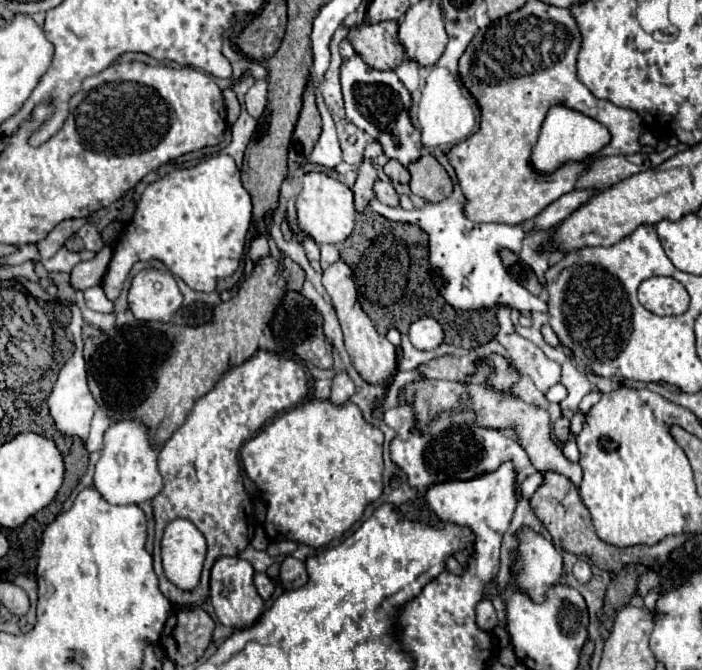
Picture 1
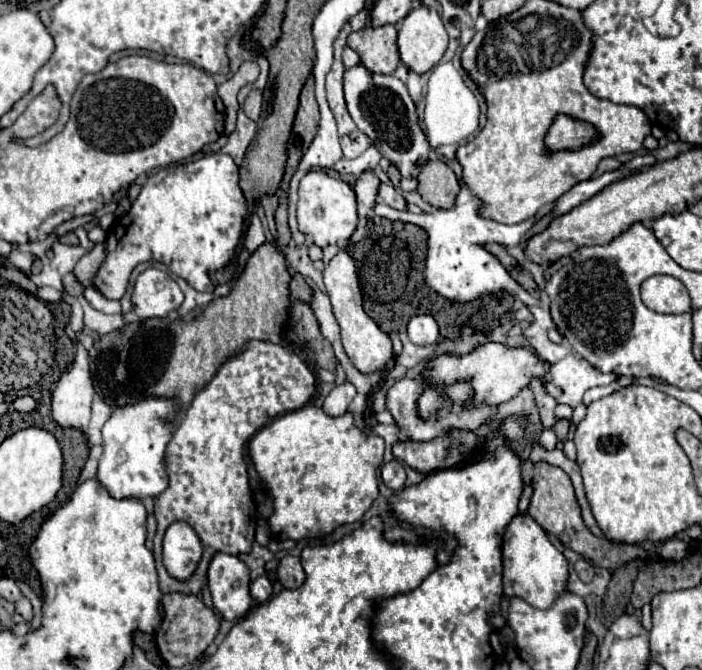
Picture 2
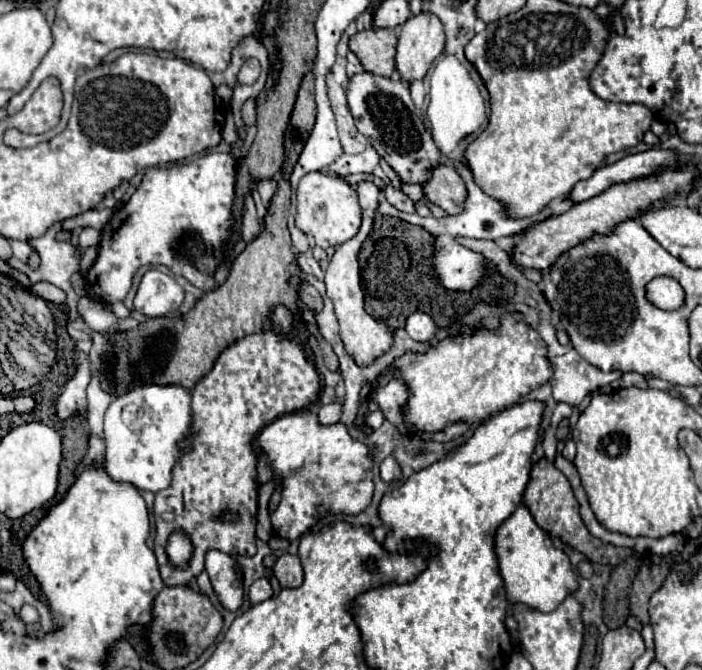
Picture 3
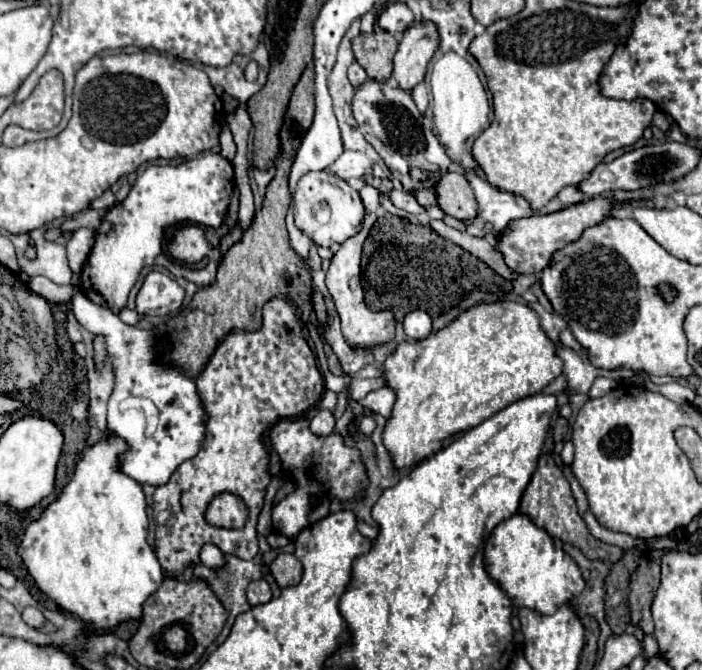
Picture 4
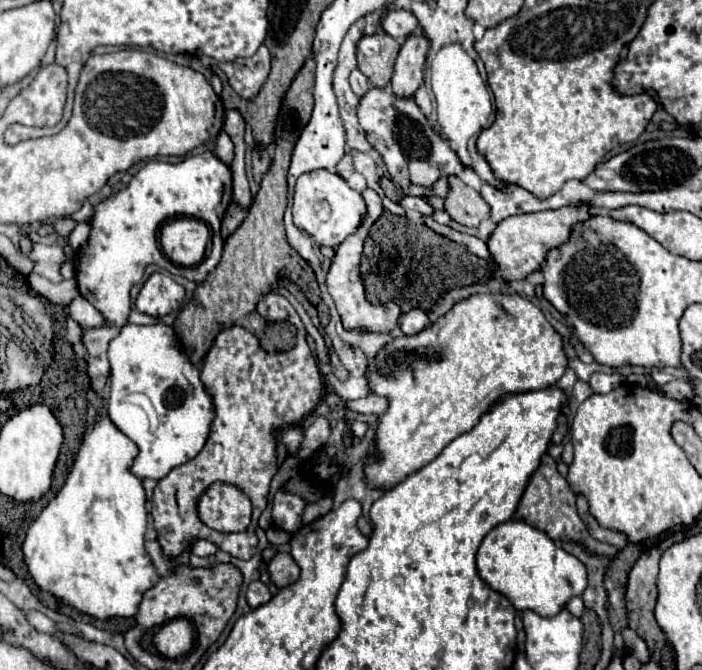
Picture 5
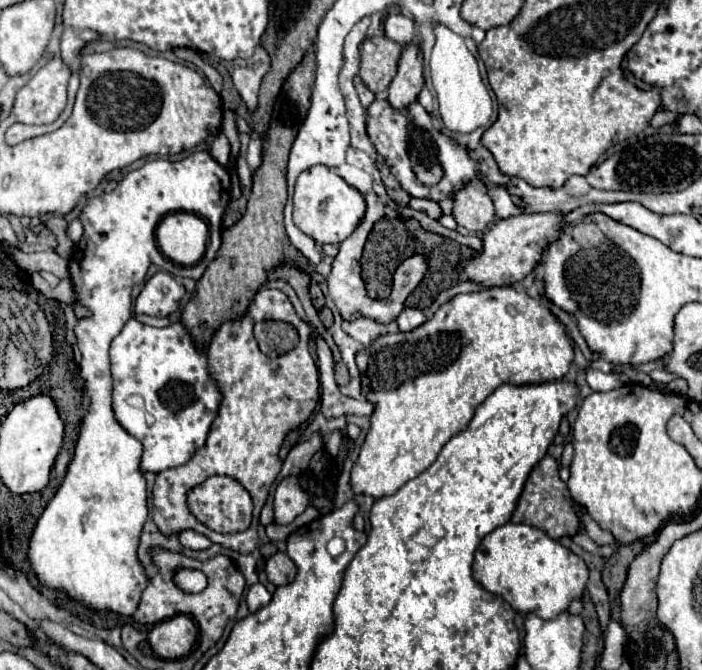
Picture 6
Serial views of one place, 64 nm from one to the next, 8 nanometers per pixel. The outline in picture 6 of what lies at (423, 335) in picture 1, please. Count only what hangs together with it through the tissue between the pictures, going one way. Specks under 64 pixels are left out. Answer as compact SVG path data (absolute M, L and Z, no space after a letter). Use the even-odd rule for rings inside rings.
M404 308L404 310L400 312L400 316L396 318L396 322L398 322L400 332L408 332L408 330L414 330L414 328L418 328L420 324L424 324L426 318L424 318L422 310L418 310L418 308Z

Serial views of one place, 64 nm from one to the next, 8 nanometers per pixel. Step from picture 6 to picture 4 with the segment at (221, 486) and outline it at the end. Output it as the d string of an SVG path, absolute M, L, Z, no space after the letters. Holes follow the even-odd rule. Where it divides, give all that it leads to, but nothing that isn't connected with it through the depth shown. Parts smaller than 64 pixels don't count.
M222 492L220 496L214 496L210 500L206 520L216 528L238 530L248 520L248 506L244 504L244 500L240 500L240 496Z

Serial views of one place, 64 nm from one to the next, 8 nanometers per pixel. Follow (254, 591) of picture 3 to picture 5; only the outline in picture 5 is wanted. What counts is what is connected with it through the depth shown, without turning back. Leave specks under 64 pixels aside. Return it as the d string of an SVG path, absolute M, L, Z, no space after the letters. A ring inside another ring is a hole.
M260 580L252 582L252 584L248 586L248 590L246 590L246 600L248 600L250 608L258 608L258 606L262 606L262 604L266 604L270 598L272 598L272 596L270 596L268 588L266 588Z

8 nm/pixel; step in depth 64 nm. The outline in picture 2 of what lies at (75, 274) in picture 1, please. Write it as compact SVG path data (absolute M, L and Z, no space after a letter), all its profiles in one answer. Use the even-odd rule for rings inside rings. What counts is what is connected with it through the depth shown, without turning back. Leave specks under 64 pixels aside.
M98 244L98 246L94 246L90 252L86 252L86 254L80 258L80 262L76 264L74 274L76 274L76 278L78 278L84 286L90 286L90 284L92 284L92 276L96 274L100 262L104 260L104 250L106 250L106 246L104 246L104 244Z

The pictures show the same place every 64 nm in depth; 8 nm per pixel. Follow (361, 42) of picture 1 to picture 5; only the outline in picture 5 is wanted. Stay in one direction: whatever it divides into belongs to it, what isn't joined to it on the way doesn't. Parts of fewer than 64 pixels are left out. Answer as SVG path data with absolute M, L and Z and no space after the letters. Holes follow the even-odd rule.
M374 34L358 44L358 70L368 78L372 88L386 88L394 72L394 60L400 44L388 34ZM366 48L366 50L364 50Z

